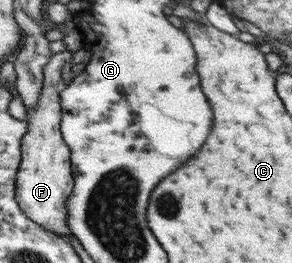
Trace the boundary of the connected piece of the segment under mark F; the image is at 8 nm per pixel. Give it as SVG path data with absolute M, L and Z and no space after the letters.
M63 51L53 53L44 66L44 79L39 101L34 109L26 111L27 132L21 141L21 162L16 174L16 199L21 210L33 222L43 228L58 234L67 242L72 231L67 226L66 200L73 192L74 178L70 163L70 148L65 144L60 122L62 108L60 107L60 90L63 86L61 72L63 66L71 63L73 53Z

